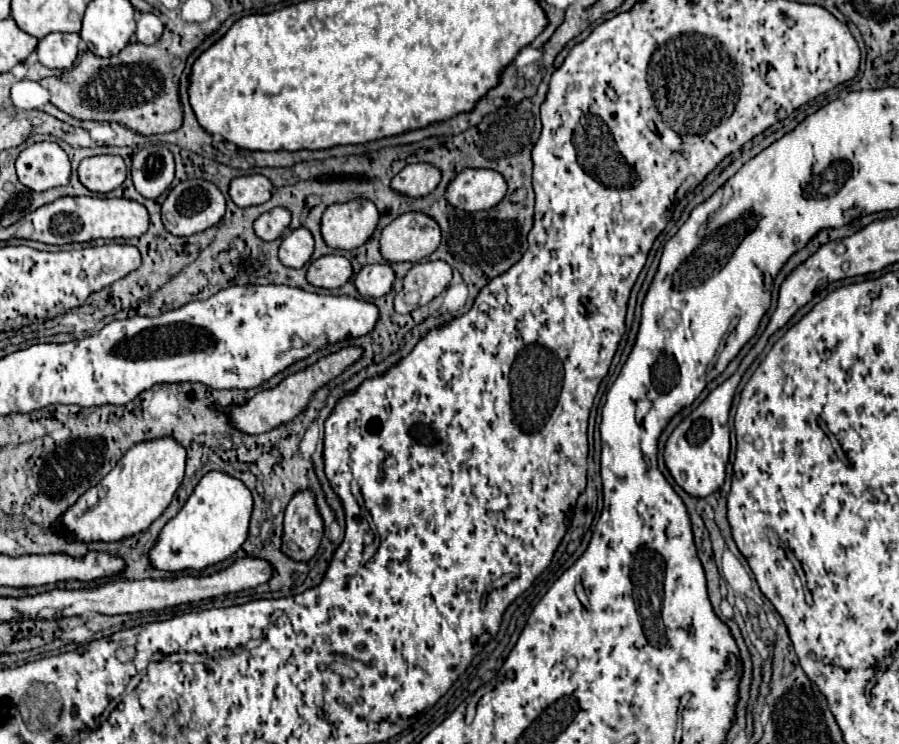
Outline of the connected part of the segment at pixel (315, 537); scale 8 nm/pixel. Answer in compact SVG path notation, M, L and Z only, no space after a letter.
M310 489L298 491L284 513L282 551L296 561L308 561L316 555L322 535L324 521L316 507L316 495Z

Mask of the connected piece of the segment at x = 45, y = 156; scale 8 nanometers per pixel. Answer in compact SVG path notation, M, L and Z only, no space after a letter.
M42 141L26 147L16 161L18 179L32 191L48 191L70 181L68 155L58 143Z

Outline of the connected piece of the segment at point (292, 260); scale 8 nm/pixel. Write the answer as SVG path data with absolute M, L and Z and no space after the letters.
M304 227L294 229L286 239L282 239L280 261L286 267L292 267L292 269L304 267L310 261L312 253L314 253L314 239L312 239L312 233Z

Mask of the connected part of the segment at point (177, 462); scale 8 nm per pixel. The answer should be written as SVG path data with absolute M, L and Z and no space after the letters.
M174 437L140 441L130 447L116 467L92 489L88 489L74 507L70 507L56 525L74 531L80 541L118 541L150 527L154 519L170 505L182 483L186 467L186 449Z

